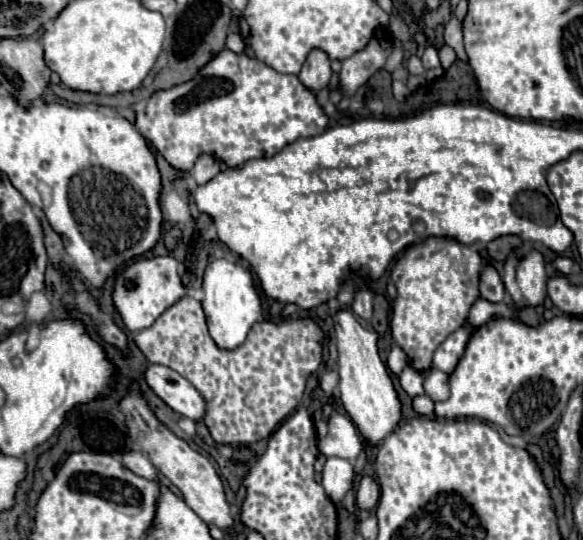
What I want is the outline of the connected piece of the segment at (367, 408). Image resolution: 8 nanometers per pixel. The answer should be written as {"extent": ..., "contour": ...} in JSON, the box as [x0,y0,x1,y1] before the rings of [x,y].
{"extent":[333,310,401,444],"contour":[[[337,310],[333,314],[333,328],[339,350],[339,390],[343,406],[365,440],[379,444],[401,420],[401,404],[397,400],[397,392],[387,374],[387,368],[379,358],[377,334],[365,330],[353,310]]]}

